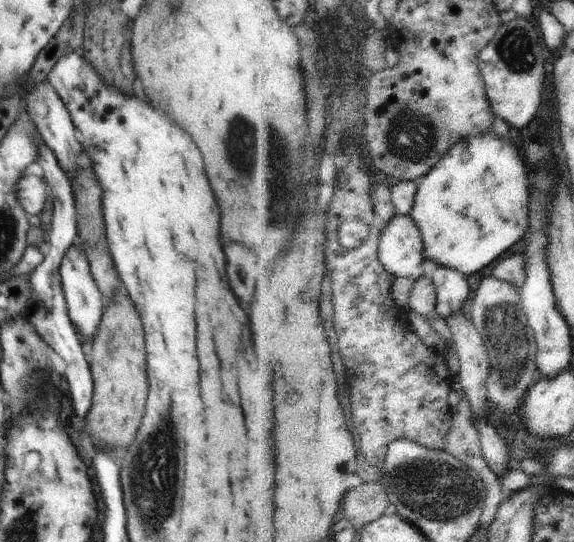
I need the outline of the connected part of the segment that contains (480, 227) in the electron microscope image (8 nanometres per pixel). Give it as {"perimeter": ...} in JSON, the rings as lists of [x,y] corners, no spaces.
{"perimeter":[[[492,131],[488,135],[471,138],[468,142],[460,142],[424,179],[422,179],[422,185],[420,186],[416,205],[412,213],[423,233],[425,253],[429,266],[434,267],[438,265],[449,267],[461,271],[470,277],[470,275],[476,275],[476,273],[480,273],[482,269],[486,269],[486,267],[488,267],[490,263],[494,263],[502,253],[506,253],[506,251],[512,249],[518,241],[525,239],[528,229],[531,229],[530,203],[532,203],[533,195],[530,193],[530,187],[532,187],[533,184],[532,180],[533,176],[527,161],[524,161],[524,157],[520,155],[520,149],[518,149],[510,139],[500,139],[500,137]]]}

